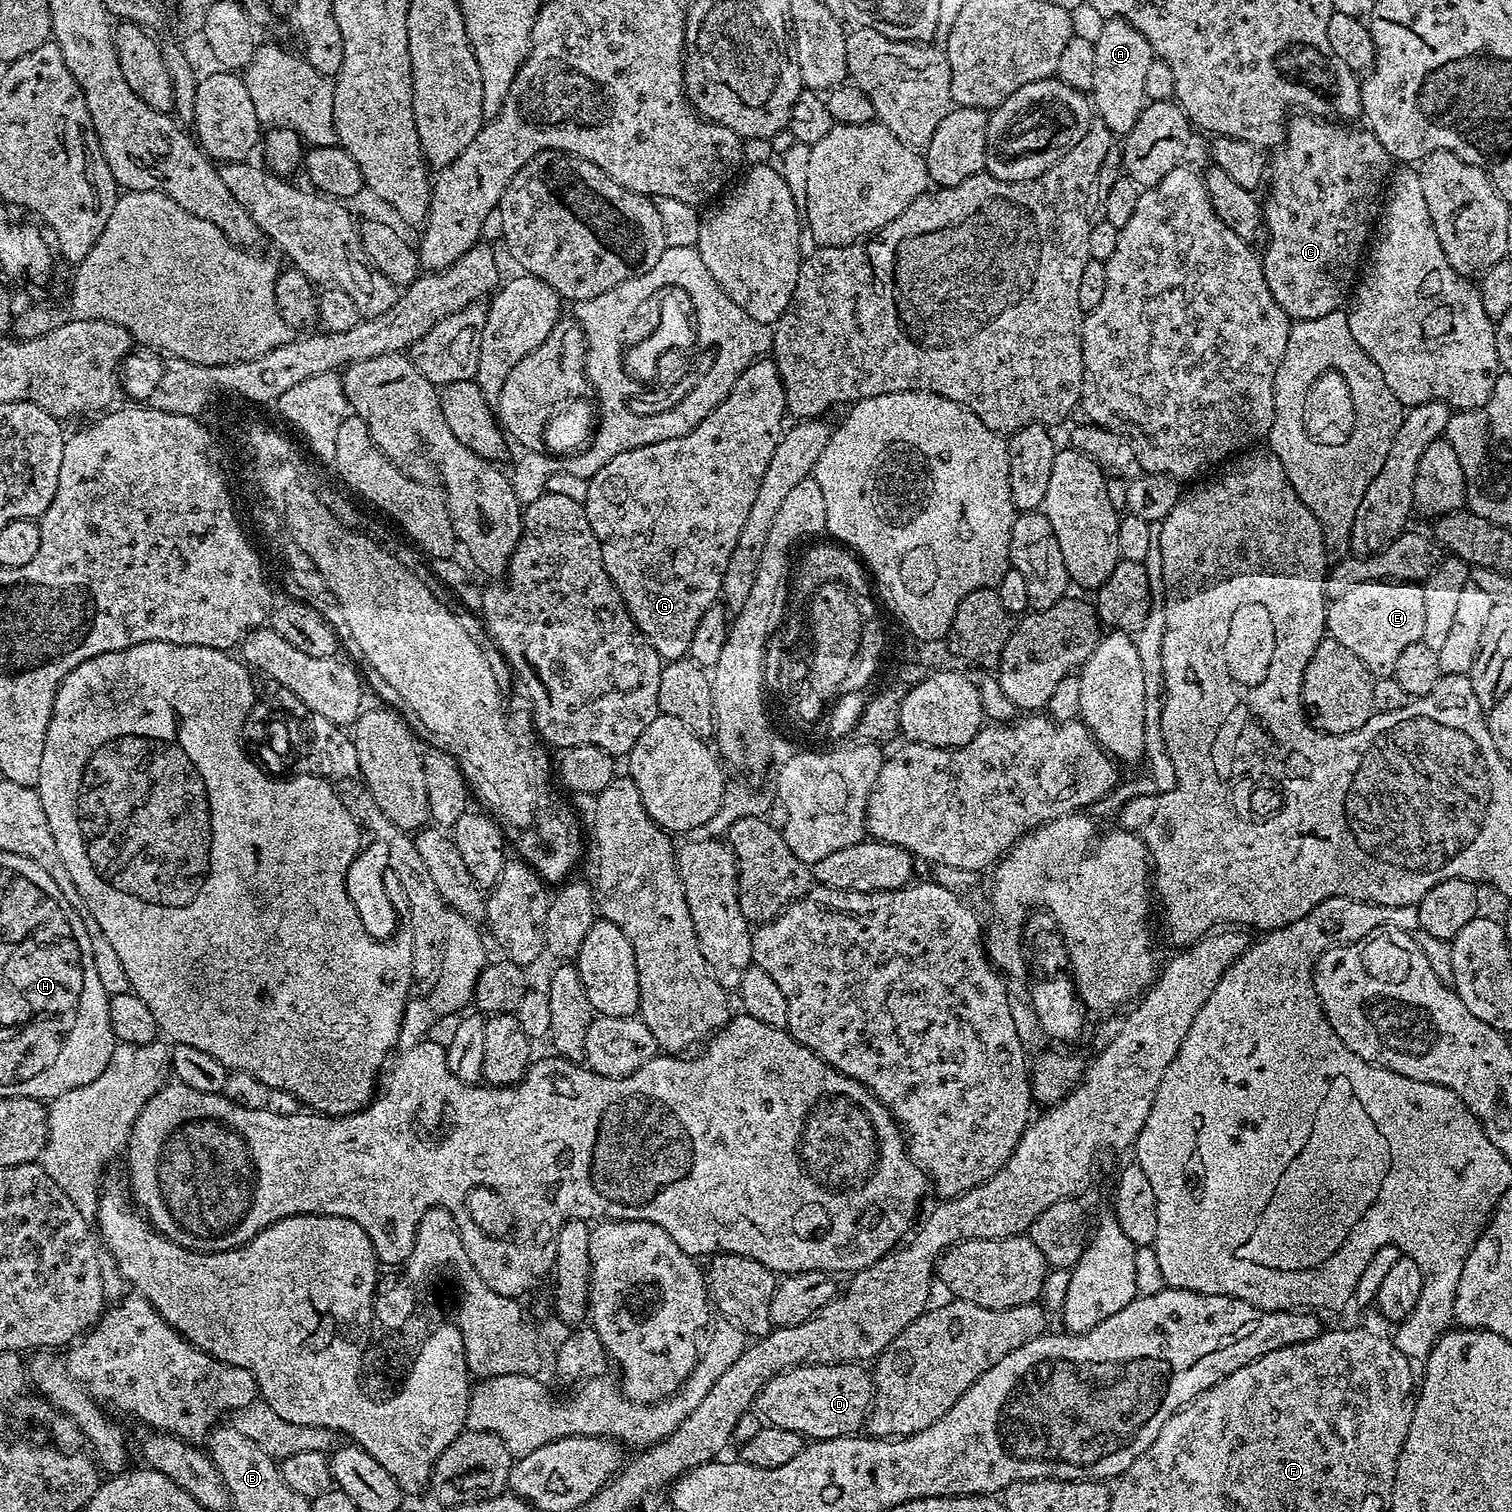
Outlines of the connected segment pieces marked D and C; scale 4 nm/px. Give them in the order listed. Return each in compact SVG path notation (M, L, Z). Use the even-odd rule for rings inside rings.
M856 1362L846 1364L799 1364L797 1368L788 1368L784 1372L780 1372L774 1378L770 1378L760 1389L760 1393L756 1395L754 1405L755 1411L762 1417L765 1425L781 1428L782 1430L794 1430L801 1438L807 1438L809 1441L829 1440L830 1438L838 1438L839 1436L851 1436L859 1433L865 1427L866 1417L869 1408L872 1406L872 1378L867 1371L863 1372L861 1365Z
M1308 114L1293 116L1296 117L1287 121L1282 146L1271 153L1273 156L1270 156L1266 168L1268 193L1264 200L1262 196L1262 224L1266 232L1268 228L1269 244L1259 259L1266 286L1270 288L1270 294L1274 294L1274 302L1278 302L1284 313L1297 321L1322 318L1337 311L1344 295L1346 300L1353 291L1370 240L1368 223L1374 220L1372 207L1375 204L1377 207L1378 197L1385 187L1390 157L1376 135L1363 127L1352 128L1356 126L1348 122L1333 122L1328 118L1313 118Z

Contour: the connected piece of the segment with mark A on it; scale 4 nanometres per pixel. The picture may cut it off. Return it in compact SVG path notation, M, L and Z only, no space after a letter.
M1111 17L1105 19L1101 24L1103 25L1097 36L1094 36L1092 40L1094 57L1092 61L1091 86L1088 94L1091 107L1093 104L1098 114L1097 119L1113 132L1113 135L1123 136L1133 128L1133 124L1137 120L1137 116L1144 105L1146 98L1144 94L1144 80L1146 66L1148 65L1148 61L1152 58L1151 48L1149 43L1146 42L1146 38L1142 37L1142 34L1140 34L1138 30L1134 30L1134 28L1124 20Z

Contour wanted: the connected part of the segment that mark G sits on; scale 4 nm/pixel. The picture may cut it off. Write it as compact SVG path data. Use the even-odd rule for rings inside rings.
M756 358L751 363L744 364L735 373L731 387L722 400L718 402L716 408L701 417L681 437L656 441L653 444L639 444L634 449L627 449L622 453L614 454L587 478L586 496L582 503L584 521L588 523L588 530L592 533L592 539L598 545L598 555L601 562L604 563L606 574L614 582L620 597L624 599L630 618L635 622L637 630L648 639L648 645L651 646L653 653L661 661L676 660L687 653L693 626L699 619L700 613L715 601L712 600L715 596L717 599L722 588L722 569L730 555L730 545L738 535L738 529L741 527L746 509L754 495L754 485L758 480L758 473L776 449L777 439L782 432L780 423L783 422L784 416L786 417L786 409L776 365L772 363L771 359Z

